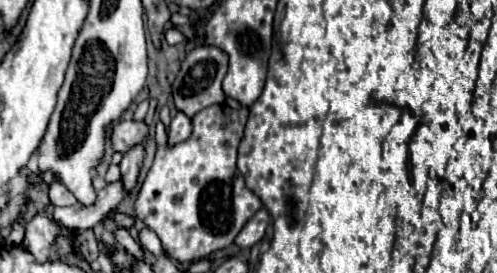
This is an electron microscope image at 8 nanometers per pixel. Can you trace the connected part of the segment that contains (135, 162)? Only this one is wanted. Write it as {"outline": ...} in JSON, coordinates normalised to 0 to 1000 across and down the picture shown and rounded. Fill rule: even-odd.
{"outline":[[[266,535],[245,593],[241,593],[241,630],[245,630],[245,674],[254,689],[254,711],[262,711],[274,681],[274,659],[278,659],[278,637],[282,637],[282,608],[286,608],[286,579],[290,579],[290,535]]]}

